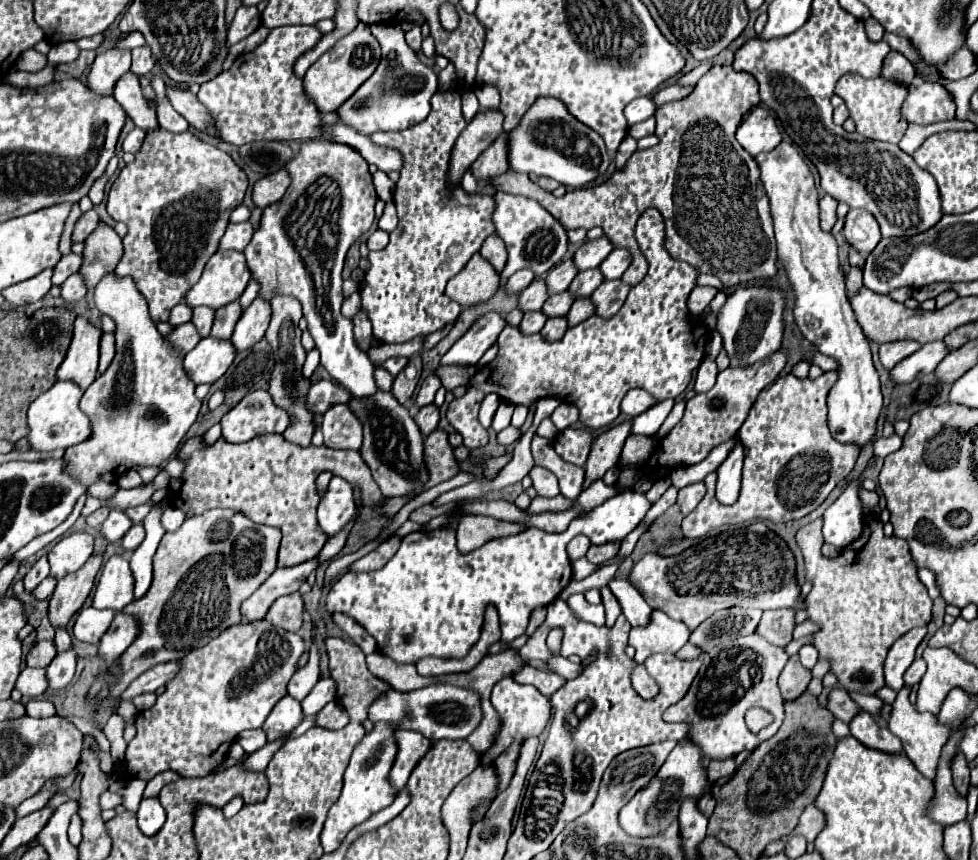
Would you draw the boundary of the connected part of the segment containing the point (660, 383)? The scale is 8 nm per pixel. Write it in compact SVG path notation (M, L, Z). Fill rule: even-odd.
M648 209L640 215L636 223L636 241L642 253L646 255L650 269L648 275L636 287L632 287L622 309L610 319L592 315L580 325L570 327L564 333L564 337L558 341L546 341L540 333L524 335L518 331L518 327L512 325L504 327L504 331L498 337L496 359L490 365L482 367L468 381L466 393L454 399L446 411L446 419L462 435L462 443L470 451L484 447L488 443L488 431L478 421L478 409L488 393L498 393L500 399L524 407L530 407L534 401L542 397L560 397L562 401L568 399L568 403L580 409L580 421L588 425L588 429L600 429L610 425L620 415L620 401L630 389L636 387L644 389L650 395L654 395L658 401L664 401L664 399L676 399L688 387L694 369L698 369L706 357L706 345L710 341L710 327L700 321L692 323L686 303L688 293L692 293L692 289L696 287L696 279L700 273L696 267L672 259L670 253L664 249L664 221L656 209Z

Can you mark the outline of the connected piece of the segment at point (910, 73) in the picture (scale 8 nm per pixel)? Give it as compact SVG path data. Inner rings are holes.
M892 51L884 61L882 77L888 79L888 81L902 83L902 85L910 85L912 77L914 77L914 67L910 65L910 61L904 55Z

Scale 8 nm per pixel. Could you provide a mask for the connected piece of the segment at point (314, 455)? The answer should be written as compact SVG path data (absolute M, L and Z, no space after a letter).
M260 435L238 445L218 439L214 447L204 447L202 437L196 437L186 441L186 445L178 451L178 457L186 461L186 469L182 479L172 479L168 485L170 505L182 509L186 517L194 517L216 507L238 509L254 523L278 527L282 531L278 567L294 567L314 559L328 539L316 521L316 477L322 471L332 471L334 475L350 481L354 487L360 487L364 505L374 507L382 503L388 517L398 513L410 499L384 499L358 451L328 449L326 445L300 447L288 443L282 435Z

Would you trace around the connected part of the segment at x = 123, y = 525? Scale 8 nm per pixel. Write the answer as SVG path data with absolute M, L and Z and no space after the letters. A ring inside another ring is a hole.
M112 509L110 511L110 517L102 523L102 535L110 541L110 543L116 543L120 541L128 529L132 527L132 521L128 521L128 515L124 511L118 511L118 509Z

